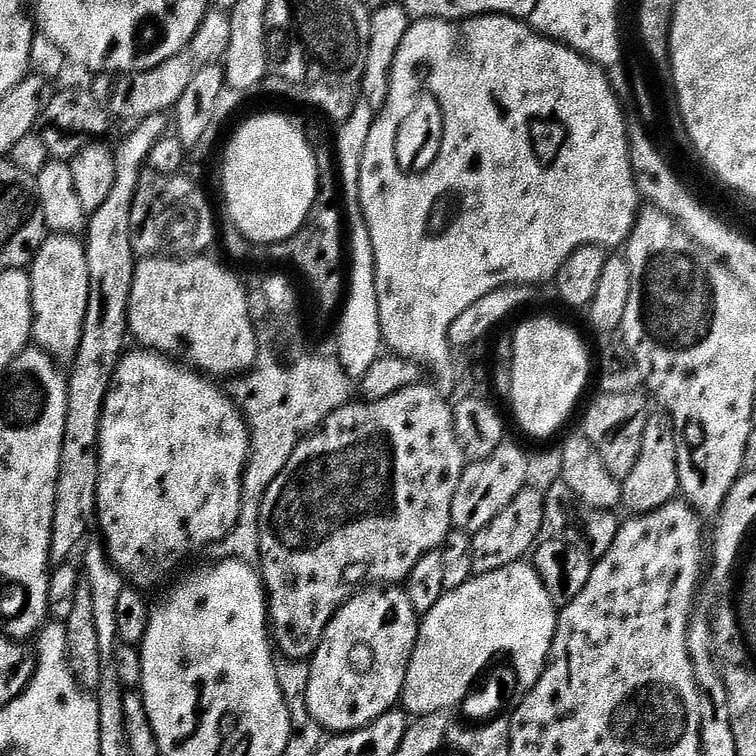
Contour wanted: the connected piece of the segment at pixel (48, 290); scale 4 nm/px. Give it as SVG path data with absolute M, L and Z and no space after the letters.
M45 235L38 254L32 259L30 275L32 278L32 340L35 347L47 352L57 364L71 365L78 354L78 342L82 342L86 306L90 306L90 266L86 262L84 240L79 235Z

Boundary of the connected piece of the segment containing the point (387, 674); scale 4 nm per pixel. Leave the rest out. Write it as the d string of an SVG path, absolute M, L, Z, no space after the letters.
M372 586L367 590L357 591L351 600L346 601L336 611L334 618L326 626L326 634L322 634L322 642L318 646L318 650L310 658L312 669L310 670L310 682L306 690L306 702L310 714L321 728L332 734L353 732L359 728L364 728L370 722L374 722L382 714L386 714L391 708L397 707L401 703L404 695L404 683L406 682L406 670L410 666L410 658L414 654L414 646L420 633L420 622L421 617L417 616L414 606L410 606L410 598L404 593L403 587L400 586Z

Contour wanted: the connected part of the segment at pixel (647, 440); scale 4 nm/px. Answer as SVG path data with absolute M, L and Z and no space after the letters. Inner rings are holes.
M667 414L649 415L646 430L642 434L642 450L638 450L638 462L634 470L623 480L623 507L632 514L647 514L658 511L666 502L677 499L678 482L678 446L680 437L676 434L676 424Z

